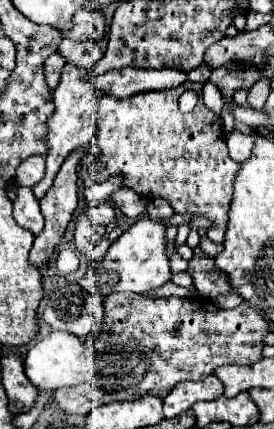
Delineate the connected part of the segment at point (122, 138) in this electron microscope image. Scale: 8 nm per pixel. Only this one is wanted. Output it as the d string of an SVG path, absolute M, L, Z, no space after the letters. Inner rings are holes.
M185 81L183 85L175 89L137 93L127 99L115 99L115 97L103 95L99 99L99 123L97 123L95 139L101 149L99 161L107 161L107 177L121 173L125 177L125 187L133 189L135 193L147 199L155 199L155 197L167 199L173 205L173 209L185 217L211 219L213 227L207 229L207 237L215 243L223 241L229 201L233 193L233 177L239 165L227 153L221 117L205 107L199 83ZM187 89L193 89L199 93L199 103L191 113L181 113L177 99Z

